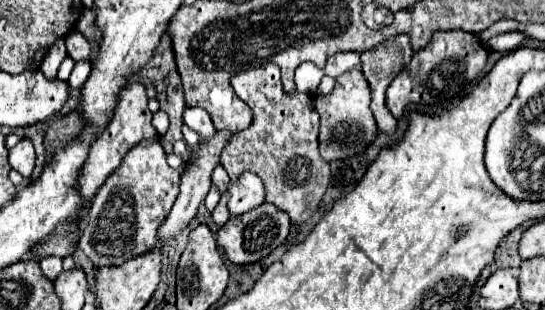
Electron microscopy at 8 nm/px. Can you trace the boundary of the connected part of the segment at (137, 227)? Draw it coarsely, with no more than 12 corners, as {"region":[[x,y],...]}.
{"region":[[133,146],[93,198],[79,248],[119,266],[159,240],[181,172]]}

